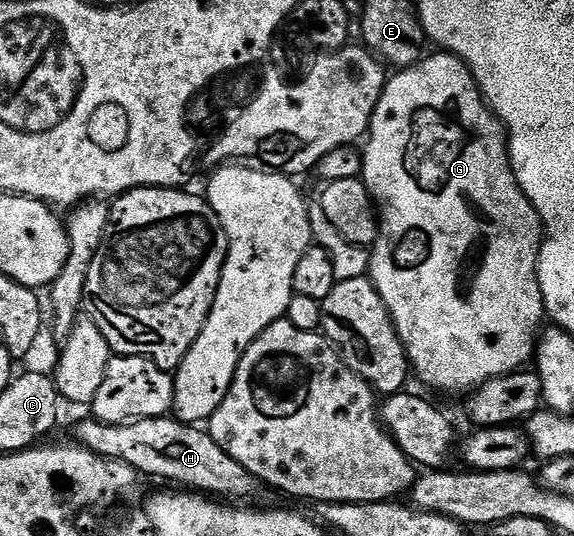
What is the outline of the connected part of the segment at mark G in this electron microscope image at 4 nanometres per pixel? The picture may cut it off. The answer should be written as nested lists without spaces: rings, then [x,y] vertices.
[[[434,52],[423,57],[415,66],[408,66],[397,71],[398,74],[387,81],[382,89],[380,100],[374,109],[370,121],[366,148],[362,154],[362,171],[360,178],[366,183],[370,197],[380,211],[378,238],[370,250],[370,269],[368,277],[373,282],[376,292],[384,300],[388,312],[394,321],[396,332],[404,344],[406,354],[416,378],[434,390],[443,390],[446,394],[469,395],[488,380],[523,369],[533,359],[544,319],[547,317],[544,296],[540,292],[538,279],[538,253],[542,247],[542,221],[536,208],[528,200],[526,193],[514,175],[510,163],[510,147],[501,120],[486,105],[486,99],[478,90],[476,80],[465,62],[454,54]]]

